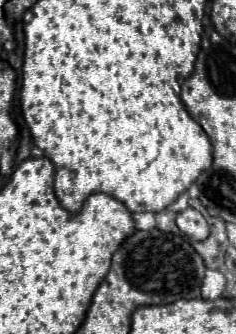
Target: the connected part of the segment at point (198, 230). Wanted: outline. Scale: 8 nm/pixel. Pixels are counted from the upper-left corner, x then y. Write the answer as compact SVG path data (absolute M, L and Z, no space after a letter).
M191 204L187 210L177 213L176 224L183 234L187 234L191 240L205 240L209 236L209 222L203 218L201 212L197 212Z

